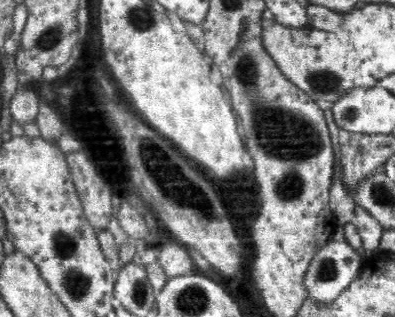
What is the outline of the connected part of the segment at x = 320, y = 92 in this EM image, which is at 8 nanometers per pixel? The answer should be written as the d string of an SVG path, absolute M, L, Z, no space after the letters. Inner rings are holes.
M274 20L264 23L264 45L277 62L279 70L298 88L316 100L337 100L353 89L372 88L379 82L364 67L364 61L356 47L338 40L332 32L307 26L302 29L282 26Z

